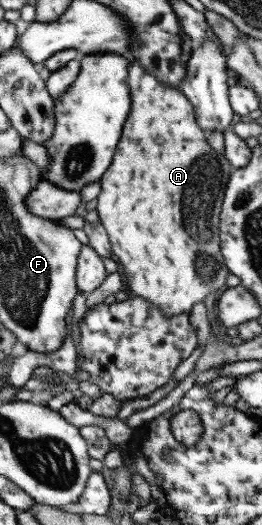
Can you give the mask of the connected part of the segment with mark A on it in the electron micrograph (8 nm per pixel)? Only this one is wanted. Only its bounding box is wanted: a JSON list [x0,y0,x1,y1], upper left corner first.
[99,60,231,314]

